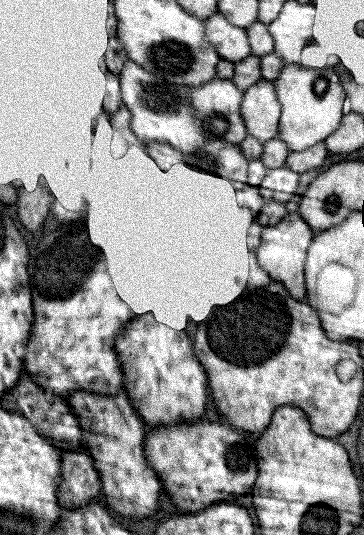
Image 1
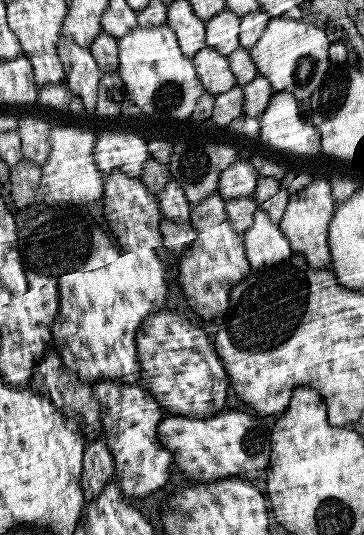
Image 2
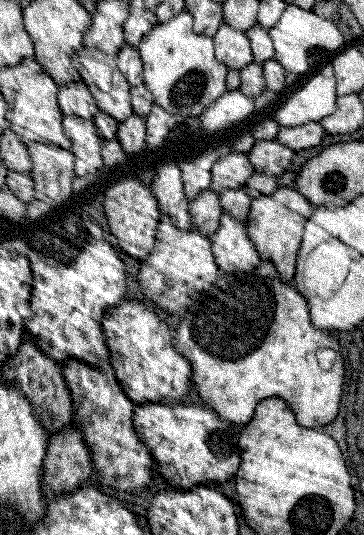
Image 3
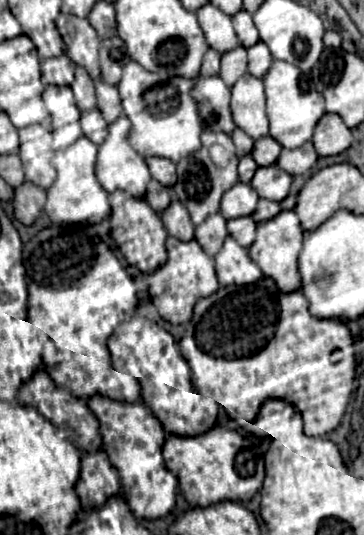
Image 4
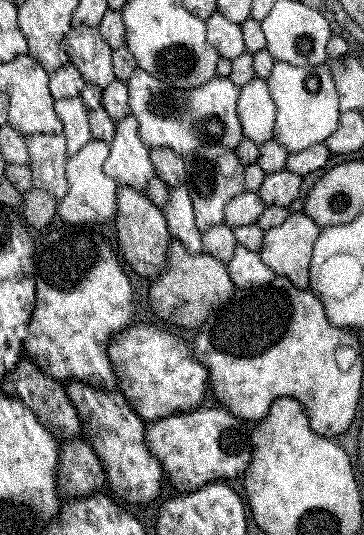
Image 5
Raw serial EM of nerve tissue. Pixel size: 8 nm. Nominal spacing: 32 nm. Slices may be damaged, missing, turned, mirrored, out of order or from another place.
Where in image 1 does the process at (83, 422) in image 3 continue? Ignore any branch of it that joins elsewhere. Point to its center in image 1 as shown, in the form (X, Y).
(114, 437)

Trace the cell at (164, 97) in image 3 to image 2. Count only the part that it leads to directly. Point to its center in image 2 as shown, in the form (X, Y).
(153, 64)

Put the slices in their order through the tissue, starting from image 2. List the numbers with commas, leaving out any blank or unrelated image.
2, 4, 1, 5, 3

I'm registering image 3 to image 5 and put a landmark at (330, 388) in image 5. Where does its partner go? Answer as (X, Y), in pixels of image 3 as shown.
(314, 385)

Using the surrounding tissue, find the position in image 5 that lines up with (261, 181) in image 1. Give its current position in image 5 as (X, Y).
(262, 185)

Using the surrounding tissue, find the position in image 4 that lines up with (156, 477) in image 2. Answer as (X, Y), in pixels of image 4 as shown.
(166, 502)

